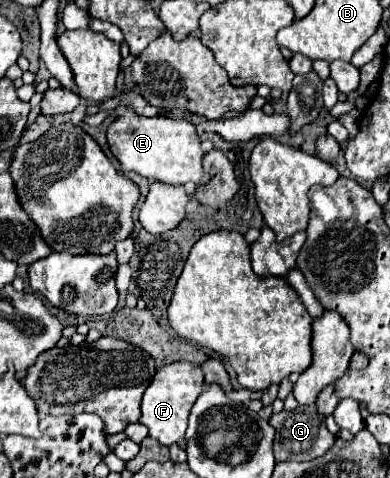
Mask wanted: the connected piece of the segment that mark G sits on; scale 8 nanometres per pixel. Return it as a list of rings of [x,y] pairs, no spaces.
[[[298,405],[292,411],[282,411],[272,415],[270,425],[276,429],[274,437],[274,457],[276,461],[310,461],[316,457],[322,457],[332,443],[336,441],[336,435],[332,435],[326,429],[326,417],[318,413],[316,405]]]

